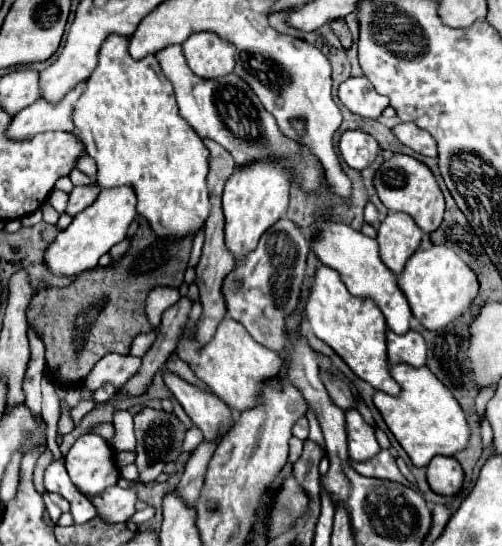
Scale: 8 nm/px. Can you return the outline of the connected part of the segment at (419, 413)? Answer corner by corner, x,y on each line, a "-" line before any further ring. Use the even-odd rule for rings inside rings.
399,364
391,368
391,376
401,384
399,398
393,398
385,392
375,392
373,404
381,416
385,416
385,424
415,466
427,466
437,454
455,456
467,448
471,428
467,424
465,412
427,366
411,368
409,364

